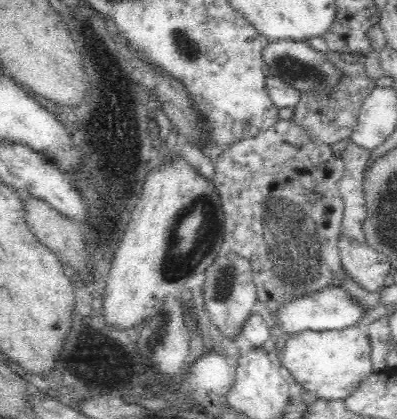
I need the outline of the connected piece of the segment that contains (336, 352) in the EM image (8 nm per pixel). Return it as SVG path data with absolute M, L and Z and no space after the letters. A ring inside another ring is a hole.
M350 326L343 330L303 330L291 335L279 353L281 366L305 391L315 397L332 402L337 398L347 398L365 381L374 368L371 361L372 348L367 330Z

